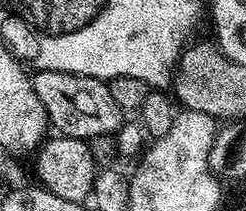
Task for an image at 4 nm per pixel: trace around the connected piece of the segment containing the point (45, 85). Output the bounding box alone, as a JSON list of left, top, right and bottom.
[31,70,125,141]

